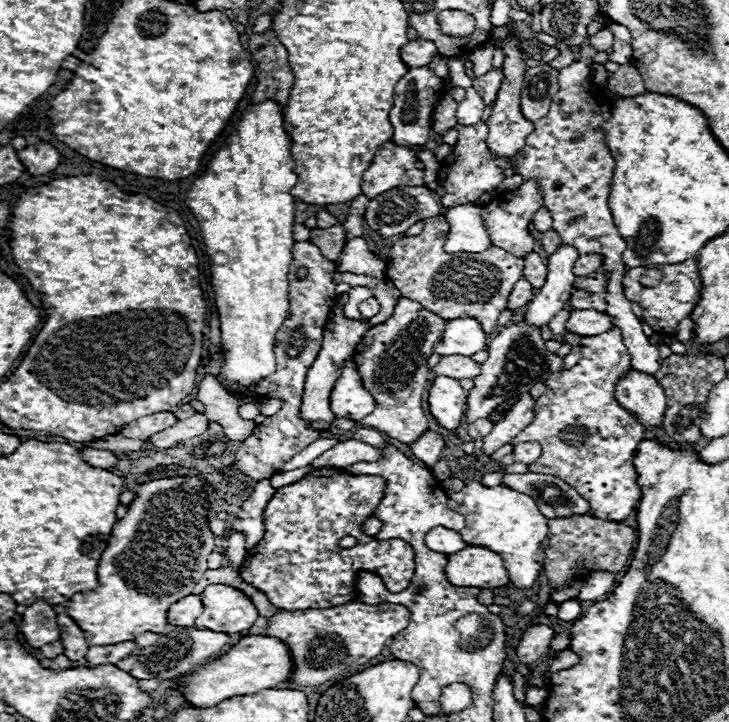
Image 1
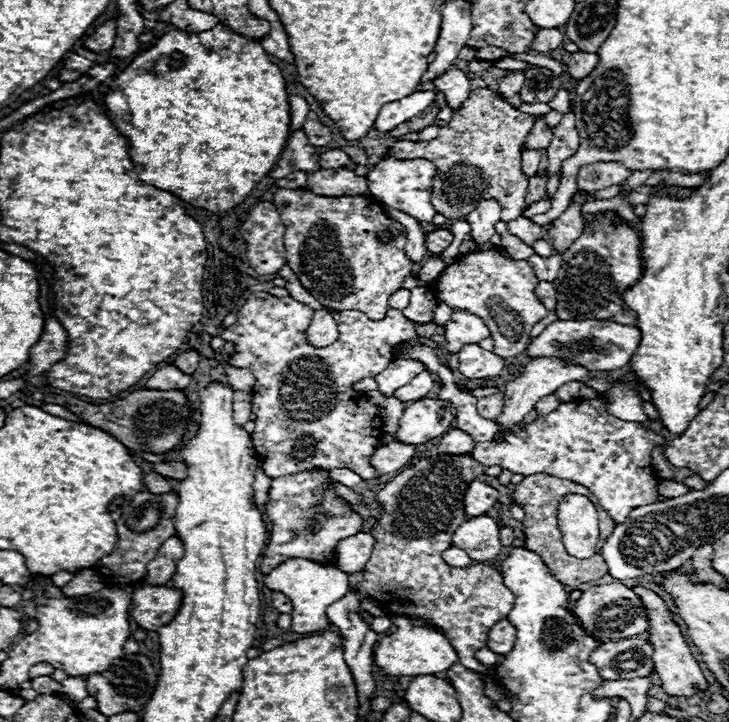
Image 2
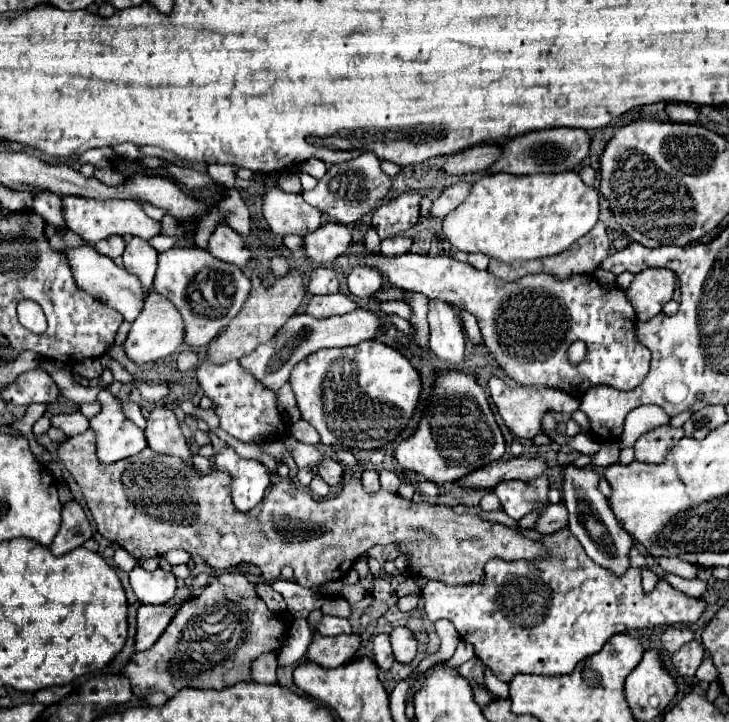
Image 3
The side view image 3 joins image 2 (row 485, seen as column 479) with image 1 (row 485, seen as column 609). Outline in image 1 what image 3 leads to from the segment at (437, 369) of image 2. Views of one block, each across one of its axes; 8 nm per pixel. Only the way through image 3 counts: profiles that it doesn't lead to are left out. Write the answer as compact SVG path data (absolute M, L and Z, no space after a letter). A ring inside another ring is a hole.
M616 326L598 336L584 336L580 348L580 362L548 378L546 394L536 400L534 422L516 434L510 444L538 442L542 456L528 470L564 478L564 482L576 486L588 498L592 516L622 522L638 510L642 498L632 460L636 446L644 438L644 424L632 412L624 410L614 396L616 380L630 368L630 354Z

